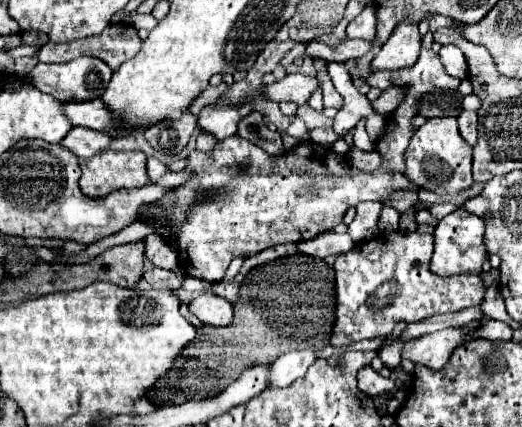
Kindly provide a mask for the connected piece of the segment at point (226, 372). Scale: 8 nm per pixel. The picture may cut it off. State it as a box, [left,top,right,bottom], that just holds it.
[146,254,336,406]

